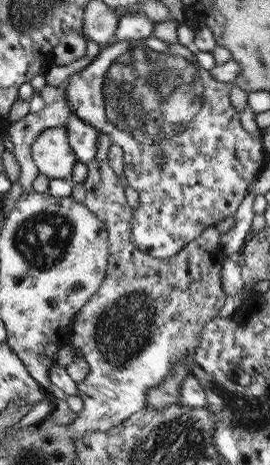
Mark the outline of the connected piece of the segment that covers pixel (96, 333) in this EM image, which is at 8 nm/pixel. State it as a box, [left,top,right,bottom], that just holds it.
[68,133,228,441]

